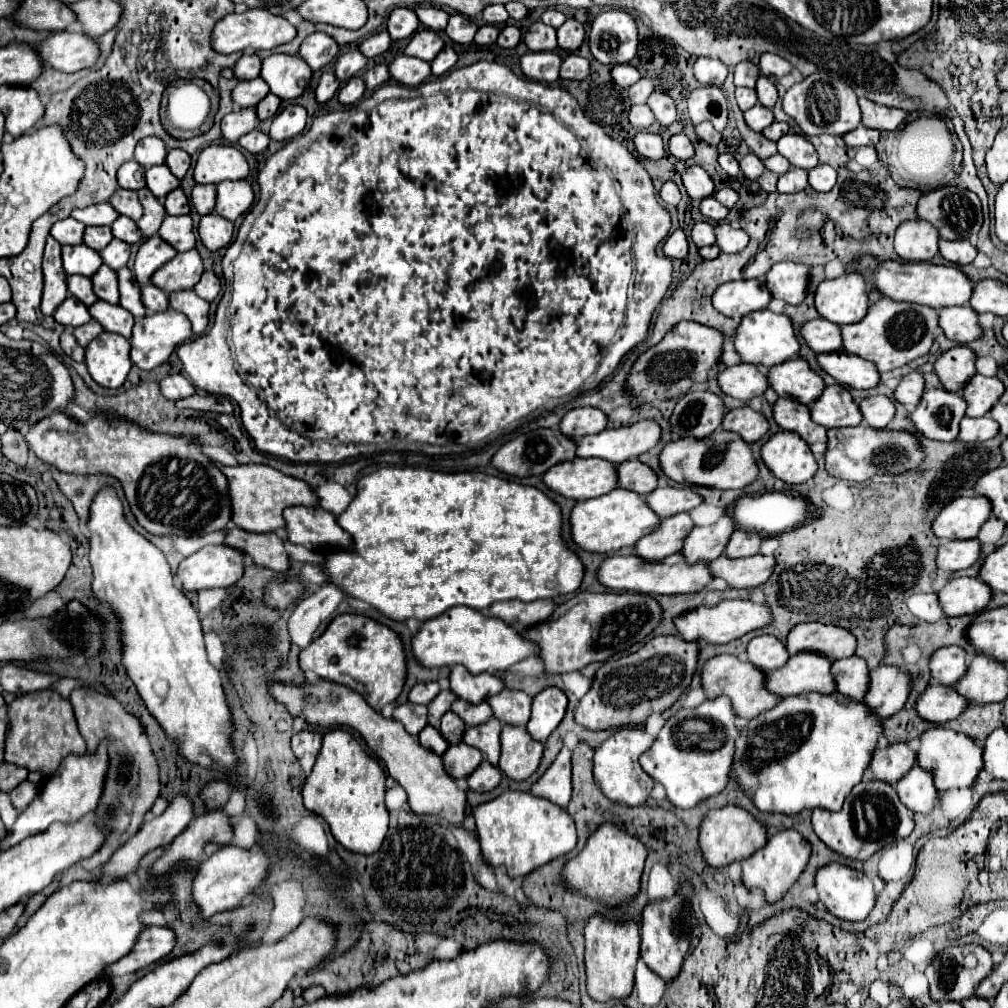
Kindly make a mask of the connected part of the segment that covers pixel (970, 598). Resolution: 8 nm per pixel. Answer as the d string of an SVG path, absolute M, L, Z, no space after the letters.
M954 577L936 595L948 617L960 617L980 613L988 605L992 591L976 577Z

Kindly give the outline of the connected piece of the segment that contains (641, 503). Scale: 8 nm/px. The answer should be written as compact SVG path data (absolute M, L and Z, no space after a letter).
M612 489L606 495L578 501L570 513L572 541L590 553L612 553L622 547L632 547L640 537L652 533L658 527L658 515L648 509L644 497L626 489Z

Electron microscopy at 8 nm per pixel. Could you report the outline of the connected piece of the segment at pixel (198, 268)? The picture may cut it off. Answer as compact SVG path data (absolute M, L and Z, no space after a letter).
M192 249L186 253L178 253L172 261L162 265L154 273L152 283L166 293L184 291L184 289L192 289L200 281L202 273L204 273L202 259L200 259L198 251Z

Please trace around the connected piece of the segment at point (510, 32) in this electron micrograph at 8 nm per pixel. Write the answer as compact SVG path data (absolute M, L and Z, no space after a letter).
M506 25L506 27L502 27L496 43L504 49L512 49L512 47L518 45L518 41L520 41L520 29L512 27L512 25Z

